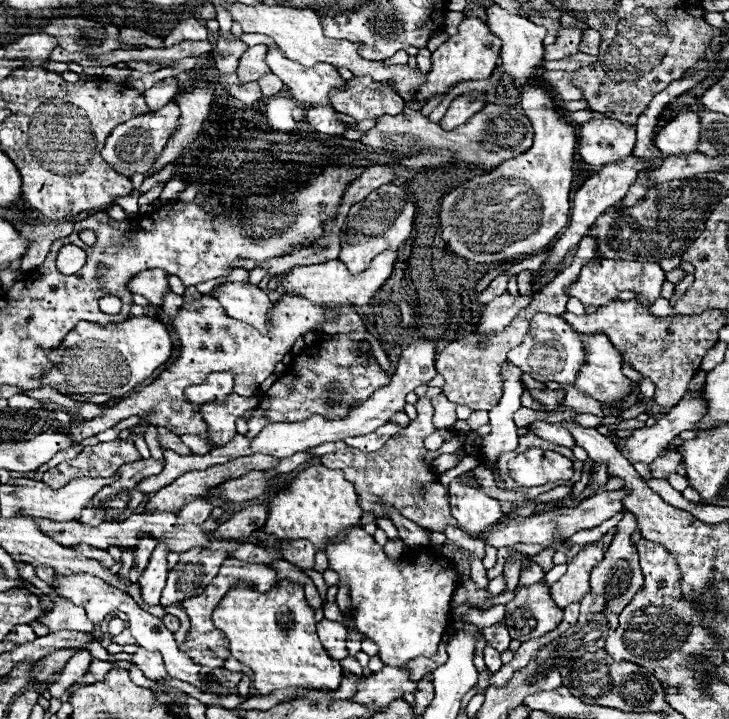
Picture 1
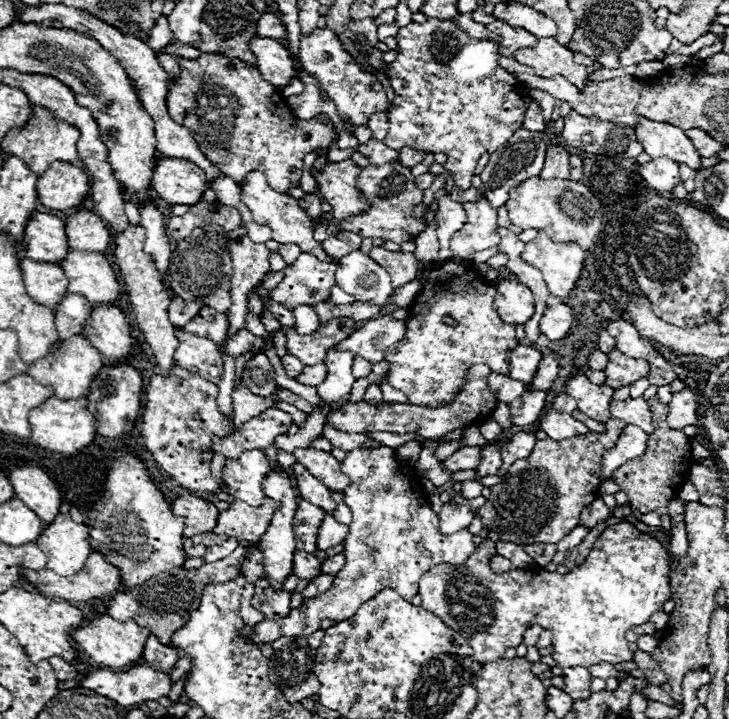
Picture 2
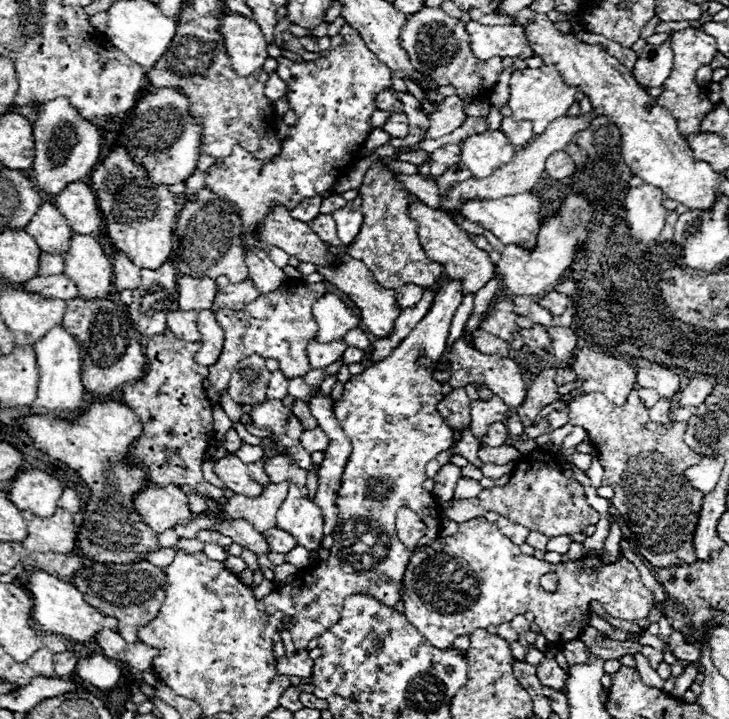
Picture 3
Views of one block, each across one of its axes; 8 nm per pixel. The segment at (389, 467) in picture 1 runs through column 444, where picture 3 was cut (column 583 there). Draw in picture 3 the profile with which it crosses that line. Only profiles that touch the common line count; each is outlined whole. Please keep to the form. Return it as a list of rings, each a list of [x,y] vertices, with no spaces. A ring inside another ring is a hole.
[[[540,450],[526,454],[516,462],[512,478],[506,486],[484,488],[482,494],[478,494],[476,498],[468,498],[468,500],[452,498],[450,502],[442,504],[442,516],[458,524],[484,516],[486,512],[498,512],[500,516],[512,522],[518,522],[532,532],[546,534],[550,538],[582,532],[584,526],[596,524],[600,520],[600,514],[586,504],[582,484],[562,474],[556,456],[552,456],[550,452],[540,452]]]

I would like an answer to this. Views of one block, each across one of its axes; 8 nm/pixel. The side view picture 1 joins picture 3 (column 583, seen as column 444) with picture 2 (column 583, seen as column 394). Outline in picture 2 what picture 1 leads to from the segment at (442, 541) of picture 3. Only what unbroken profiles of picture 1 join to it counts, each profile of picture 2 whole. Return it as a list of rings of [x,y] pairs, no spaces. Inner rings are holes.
[[[618,522],[606,528],[598,540],[594,542],[590,554],[582,564],[572,568],[568,574],[538,570],[522,570],[512,568],[508,572],[496,574],[490,568],[490,558],[496,554],[494,542],[484,538],[472,552],[472,556],[454,566],[454,564],[438,564],[422,574],[420,578],[420,598],[426,610],[438,614],[446,626],[458,630],[474,650],[474,658],[482,664],[502,658],[506,648],[516,648],[522,644],[522,634],[538,624],[552,632],[552,658],[560,668],[568,666],[590,666],[598,662],[622,664],[632,660],[632,652],[628,650],[628,640],[624,638],[626,630],[632,626],[644,624],[650,616],[662,610],[664,602],[672,598],[668,584],[668,552],[662,544],[648,534],[640,534],[634,530],[630,522]]]

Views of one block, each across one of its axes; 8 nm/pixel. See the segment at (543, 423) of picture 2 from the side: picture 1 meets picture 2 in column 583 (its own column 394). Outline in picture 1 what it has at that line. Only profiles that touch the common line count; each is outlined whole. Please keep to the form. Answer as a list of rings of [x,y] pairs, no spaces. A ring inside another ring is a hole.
[[[388,422],[388,426],[380,426],[380,430],[374,430],[372,434],[366,434],[364,438],[344,438],[344,442],[348,446],[360,448],[362,452],[374,452],[374,450],[380,450],[386,444],[386,440],[392,438],[394,434],[398,434],[400,430],[402,430],[402,426]]]

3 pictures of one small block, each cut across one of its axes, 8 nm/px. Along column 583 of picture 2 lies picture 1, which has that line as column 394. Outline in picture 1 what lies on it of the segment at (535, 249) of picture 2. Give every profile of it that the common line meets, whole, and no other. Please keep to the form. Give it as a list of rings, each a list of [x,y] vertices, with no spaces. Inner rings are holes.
[[[386,250],[384,254],[378,254],[372,262],[370,268],[360,272],[360,274],[350,274],[344,262],[340,260],[328,260],[322,264],[314,266],[296,266],[284,280],[282,280],[282,290],[290,294],[300,294],[306,296],[308,300],[316,304],[354,304],[362,306],[368,304],[370,298],[386,284],[386,280],[394,272],[394,264],[398,258],[398,250]]]

